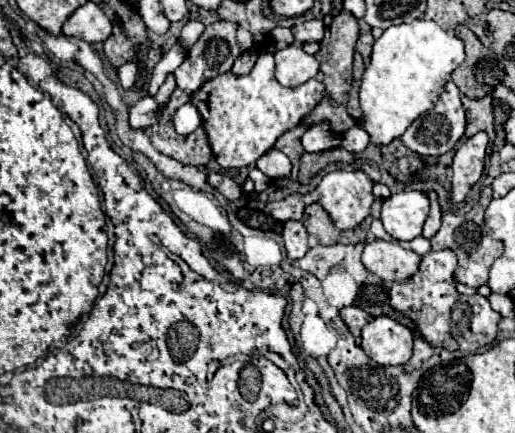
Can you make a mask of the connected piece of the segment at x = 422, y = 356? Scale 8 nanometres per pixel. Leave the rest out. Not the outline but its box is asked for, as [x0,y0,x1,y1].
[408,338,434,368]

